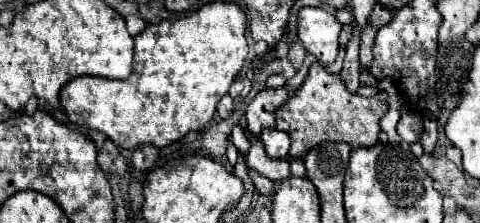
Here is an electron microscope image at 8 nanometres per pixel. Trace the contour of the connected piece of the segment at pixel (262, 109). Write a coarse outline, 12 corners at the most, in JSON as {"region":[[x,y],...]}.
{"region":[[286,87],[262,89],[248,105],[252,139],[274,127],[274,111],[290,97]]}

